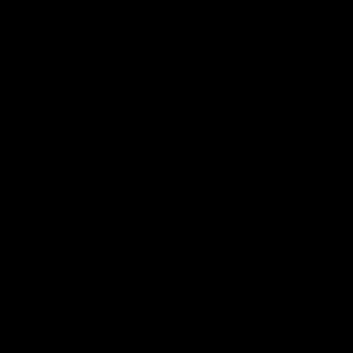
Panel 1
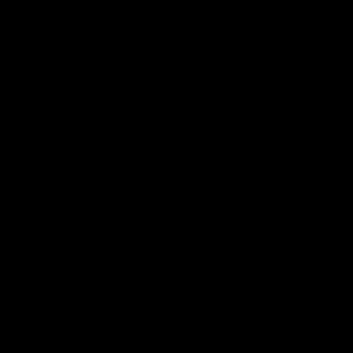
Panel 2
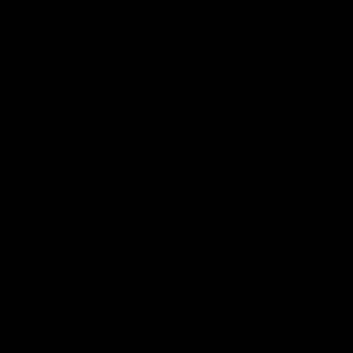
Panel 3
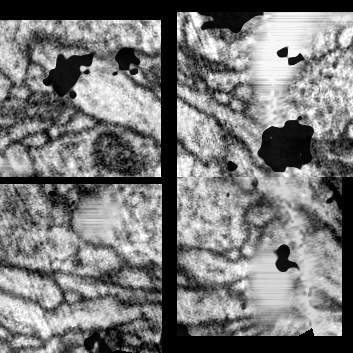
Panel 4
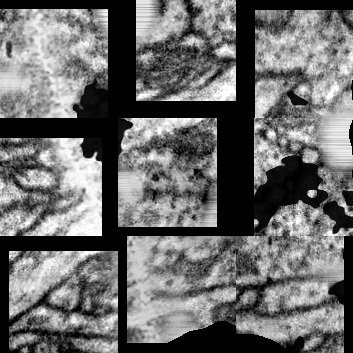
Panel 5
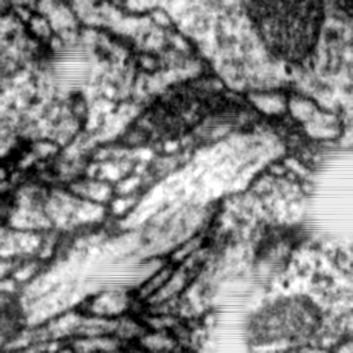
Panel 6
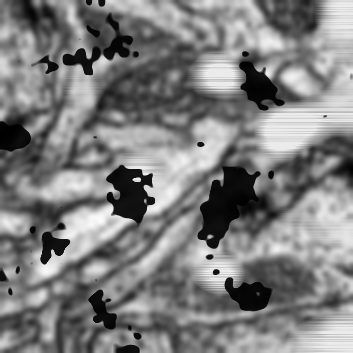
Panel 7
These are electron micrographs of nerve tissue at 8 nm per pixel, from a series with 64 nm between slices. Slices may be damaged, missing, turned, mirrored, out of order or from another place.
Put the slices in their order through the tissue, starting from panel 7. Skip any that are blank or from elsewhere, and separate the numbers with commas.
7, 6, 5, 4

